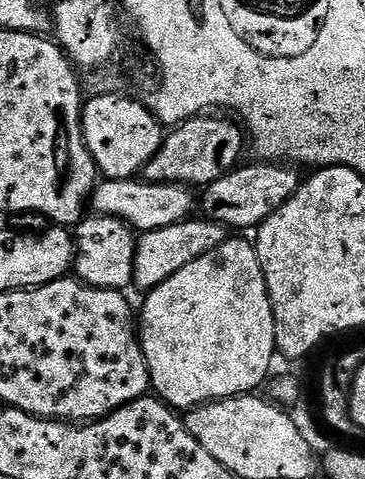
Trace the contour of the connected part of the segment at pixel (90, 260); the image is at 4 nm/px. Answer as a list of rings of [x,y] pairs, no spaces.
[[[88,214],[74,224],[75,266],[74,274],[80,283],[87,283],[97,289],[123,291],[130,288],[135,276],[136,232],[128,223],[117,217]]]

